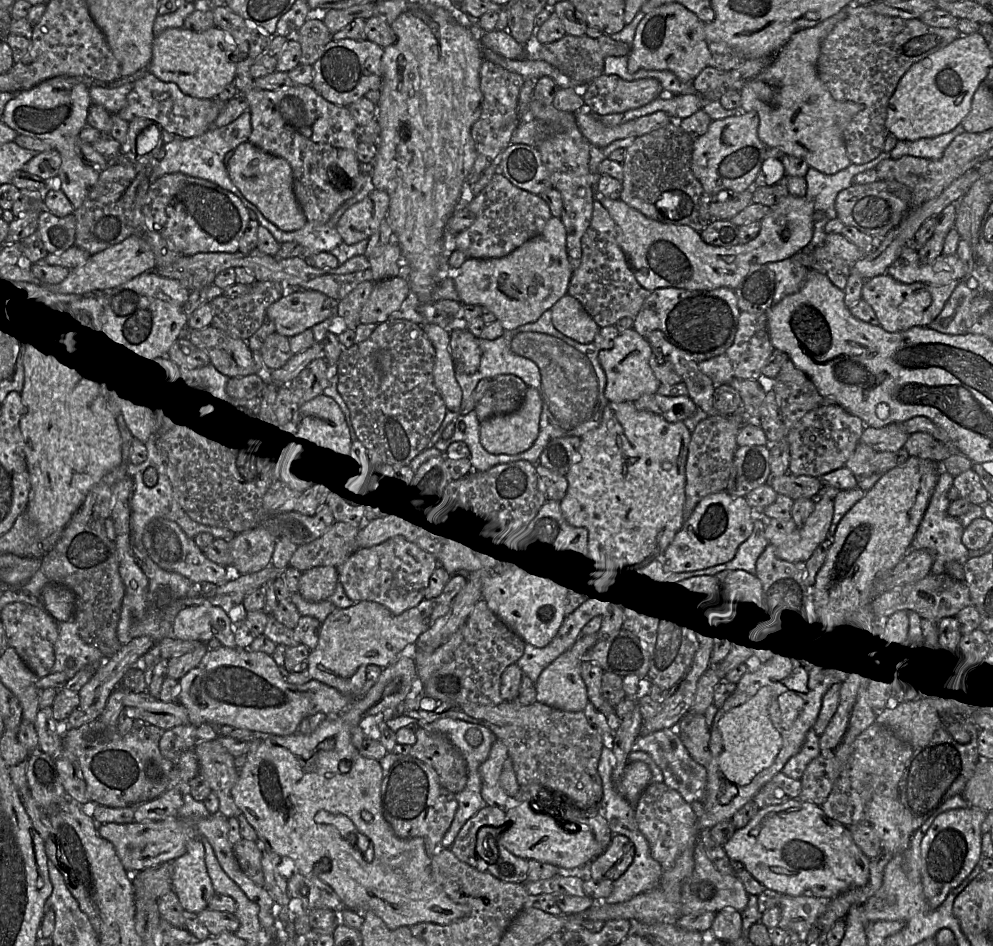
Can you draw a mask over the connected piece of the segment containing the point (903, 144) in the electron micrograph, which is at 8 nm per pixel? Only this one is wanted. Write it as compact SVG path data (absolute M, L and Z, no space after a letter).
M959 124L948 133L933 138L921 138L916 141L898 140L895 147L890 151L891 158L899 159L902 156L915 156L931 160L940 159L945 149L959 134L965 132L962 124Z

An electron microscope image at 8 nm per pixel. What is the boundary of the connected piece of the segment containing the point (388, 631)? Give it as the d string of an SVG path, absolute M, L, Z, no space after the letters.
M452 575L439 596L423 599L417 606L399 615L373 601L360 601L348 608L336 608L321 623L318 644L310 651L303 670L290 672L286 681L301 685L317 680L347 697L360 698L367 681L367 666L377 665L384 669L414 647L418 637L448 612L452 600L466 582L467 578L463 575Z

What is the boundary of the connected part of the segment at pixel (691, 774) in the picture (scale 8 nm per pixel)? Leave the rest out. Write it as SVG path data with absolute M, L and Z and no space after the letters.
M678 724L677 729L671 727L641 734L632 745L631 752L636 750L647 752L653 758L663 772L664 782L677 790L686 802L691 804L694 801L703 800L707 783L707 769L689 754L678 734Z

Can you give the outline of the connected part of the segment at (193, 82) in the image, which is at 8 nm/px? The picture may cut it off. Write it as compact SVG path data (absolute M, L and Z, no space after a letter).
M216 26L202 32L184 27L167 28L153 40L148 69L161 81L178 85L186 95L200 99L215 98L235 79L235 47L227 33Z

